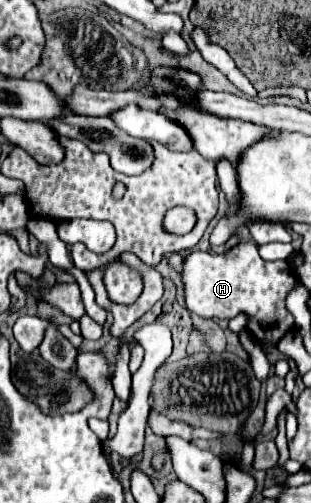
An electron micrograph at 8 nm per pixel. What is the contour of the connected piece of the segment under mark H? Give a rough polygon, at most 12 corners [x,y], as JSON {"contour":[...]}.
{"contour":[[253,241],[185,267],[189,311],[249,315],[259,343],[293,329],[287,261],[261,259]]}

